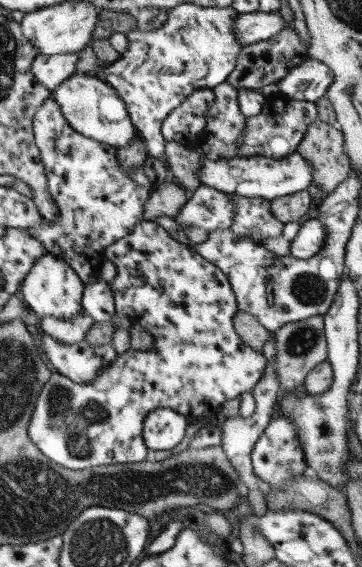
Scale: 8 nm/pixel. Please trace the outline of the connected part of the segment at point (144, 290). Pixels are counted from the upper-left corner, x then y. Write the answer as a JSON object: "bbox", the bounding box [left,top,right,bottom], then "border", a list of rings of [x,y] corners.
{"bbox":[26,220,266,470],"border":[[[143,220],[133,227],[129,235],[125,235],[125,237],[104,247],[101,252],[104,259],[110,261],[115,266],[115,275],[108,284],[112,293],[113,309],[117,316],[121,316],[126,321],[137,320],[143,322],[145,325],[149,325],[149,328],[153,329],[151,330],[151,334],[155,335],[155,341],[152,343],[152,346],[145,351],[130,348],[121,353],[121,355],[117,354],[116,358],[109,365],[105,366],[95,379],[87,383],[75,383],[60,373],[51,372],[48,380],[43,384],[43,387],[37,394],[26,435],[31,441],[31,444],[39,450],[44,457],[51,459],[53,463],[69,470],[87,470],[88,468],[96,466],[143,462],[147,449],[142,441],[142,423],[144,416],[146,416],[149,411],[159,406],[172,408],[172,410],[179,413],[179,415],[186,416],[201,415],[201,413],[205,413],[205,411],[211,412],[211,410],[217,410],[223,401],[239,397],[244,391],[250,392],[253,386],[259,381],[259,376],[263,373],[263,368],[266,364],[262,354],[259,351],[251,349],[248,345],[245,345],[233,329],[232,317],[238,309],[234,293],[230,288],[226,275],[222,271],[219,271],[214,265],[205,261],[200,255],[197,255],[197,252],[193,249],[187,248],[179,239],[174,239],[169,236],[164,228],[161,228],[161,226],[153,222]]]}

